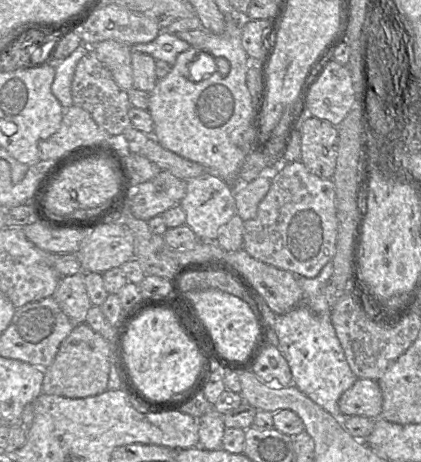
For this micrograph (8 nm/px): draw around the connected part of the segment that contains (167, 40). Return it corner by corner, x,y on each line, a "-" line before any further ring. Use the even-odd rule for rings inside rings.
160,31
158,36
151,42
135,44
132,51
138,51
150,55
155,60
162,60
171,67
175,64
178,54
190,48
190,44
179,39
168,31

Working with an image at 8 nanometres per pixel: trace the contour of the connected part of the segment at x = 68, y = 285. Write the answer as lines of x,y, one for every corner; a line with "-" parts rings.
85,273
61,277
51,297
73,325
85,323
87,313
92,307
86,290

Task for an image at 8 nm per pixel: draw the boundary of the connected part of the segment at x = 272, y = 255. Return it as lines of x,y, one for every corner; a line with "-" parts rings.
299,160
282,162
271,172
271,185
259,203
255,218
244,222
242,248
254,259
275,268
291,272
295,276
315,278
329,263
336,252
337,217
336,192
332,179
323,179
312,174

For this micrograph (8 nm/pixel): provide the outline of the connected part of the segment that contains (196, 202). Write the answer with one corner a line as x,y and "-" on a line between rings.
201,176
187,181
186,194
180,202
186,223
200,241
216,241
219,229
236,215
234,190
218,176

